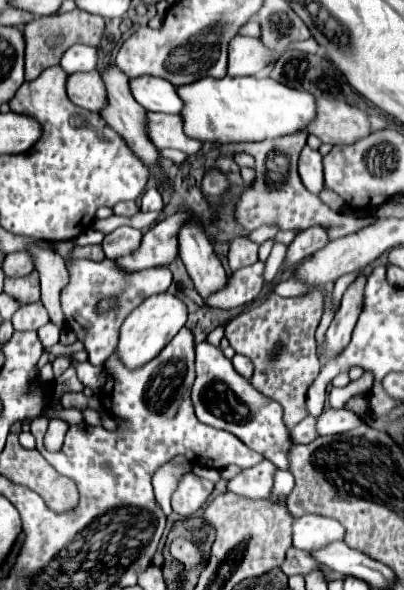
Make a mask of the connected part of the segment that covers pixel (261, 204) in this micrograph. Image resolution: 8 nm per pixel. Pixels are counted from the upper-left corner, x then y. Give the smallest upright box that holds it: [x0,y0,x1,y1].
[237,131,375,237]

